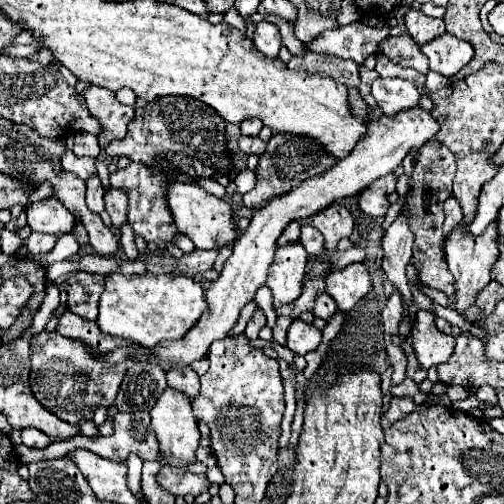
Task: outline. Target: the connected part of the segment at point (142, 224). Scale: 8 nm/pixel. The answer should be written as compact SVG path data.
M130 163L126 169L118 169L118 171L110 173L110 185L128 191L128 199L130 199L128 223L134 229L134 233L140 235L146 243L172 241L172 237L178 233L178 229L170 217L168 205L166 205L166 185L170 181L160 175L154 175L152 169L156 169L156 167L160 167L160 165L146 167L142 163Z

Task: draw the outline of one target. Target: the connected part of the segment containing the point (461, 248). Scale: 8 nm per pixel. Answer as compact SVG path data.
M496 223L490 225L490 229L486 229L482 235L478 237L466 237L466 233L458 233L462 225L458 225L452 233L450 233L450 241L446 241L444 251L446 251L446 263L450 273L454 275L456 283L456 303L454 309L464 315L468 307L472 307L476 303L476 295L490 283L490 269L498 259L498 247L496 247Z

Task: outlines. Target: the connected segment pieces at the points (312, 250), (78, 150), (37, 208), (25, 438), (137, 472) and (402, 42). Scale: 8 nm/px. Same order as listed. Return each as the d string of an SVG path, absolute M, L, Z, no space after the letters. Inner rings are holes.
M312 225L301 227L300 241L309 255L320 255L324 252L324 237Z
M76 133L74 135L73 153L78 157L98 157L100 155L100 145L96 137L90 137L90 133Z
M48 197L48 199L28 205L26 217L32 231L52 233L52 235L68 233L76 221L76 217L56 197Z
M24 429L24 431L22 431L22 443L24 443L26 447L44 449L44 447L50 445L50 439L48 439L42 431L38 431L38 429Z
M128 455L128 457L126 457L126 465L128 465L128 481L130 481L130 489L134 489L134 493L142 493L142 489L140 489L142 459L136 457L136 455Z
M406 33L400 37L390 35L384 41L380 41L378 53L388 57L390 61L394 61L400 67L412 67L424 75L428 73L428 61L426 61L424 53L414 43L414 39L410 39L410 35L406 35Z

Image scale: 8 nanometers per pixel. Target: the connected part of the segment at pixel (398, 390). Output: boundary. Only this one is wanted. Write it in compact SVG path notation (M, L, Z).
M406 377L406 381L402 381L402 385L392 385L390 391L392 391L394 397L410 397L410 399L414 399L414 403L418 403L418 405L428 401L428 395L422 393L418 389L418 385L410 377Z

